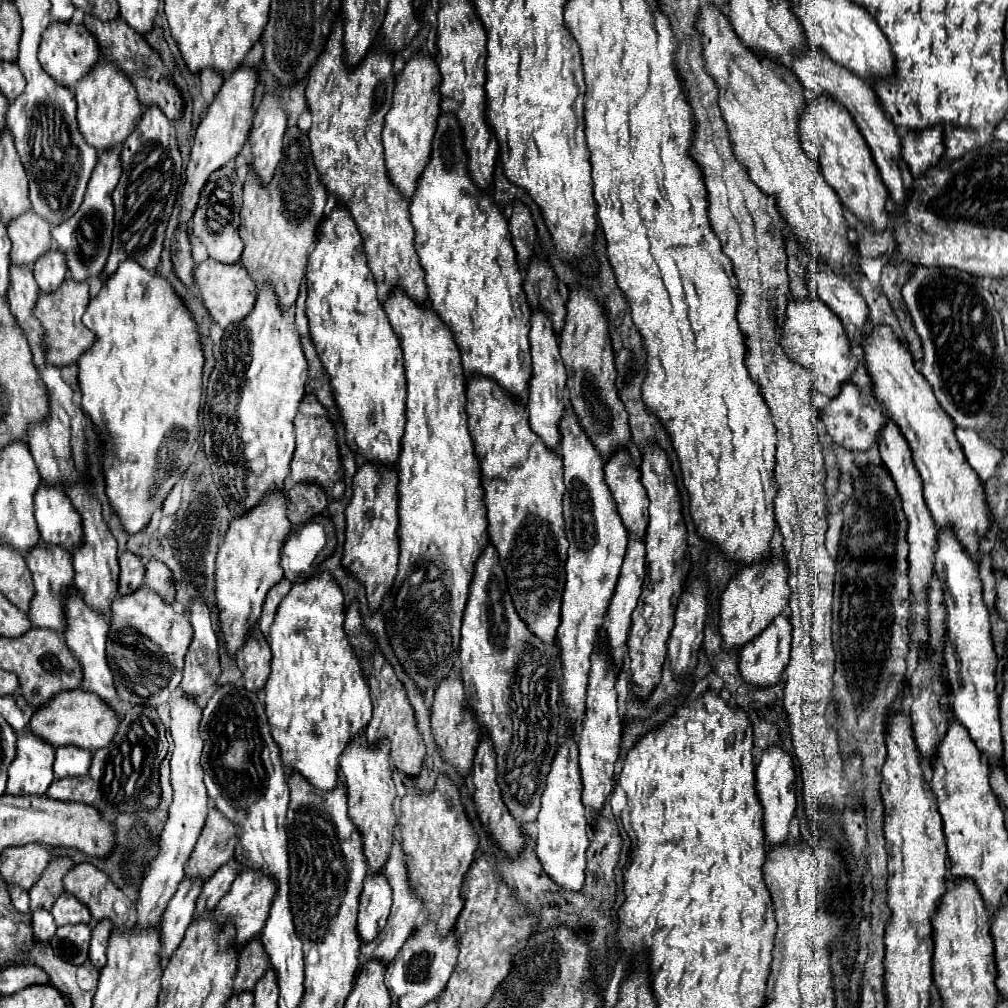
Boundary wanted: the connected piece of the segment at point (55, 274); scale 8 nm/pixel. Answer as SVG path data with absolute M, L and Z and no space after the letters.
M51 249L47 255L35 261L33 273L41 291L55 291L67 275L67 261L59 249Z

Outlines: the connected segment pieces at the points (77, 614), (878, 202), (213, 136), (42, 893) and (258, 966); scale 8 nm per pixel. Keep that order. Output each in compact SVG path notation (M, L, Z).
M71 585L71 595L67 595L67 619L71 619L71 623L63 635L65 635L67 647L73 651L73 655L83 665L83 685L81 687L85 691L97 693L113 709L117 709L121 713L123 701L119 699L119 695L113 687L113 675L111 675L107 659L105 659L105 643L107 643L109 623L103 619L103 615L99 615L97 611L91 611L91 607L87 607L87 603L83 603L83 599L79 599L79 591L75 591L75 585Z
M821 93L817 99L807 103L801 121L797 125L799 139L803 145L803 151L817 163L819 171L823 173L825 181L835 189L841 203L863 223L869 223L875 227L875 231L883 231L887 225L887 189L883 187L883 181L879 179L879 171L871 159L871 151L867 151L867 143L853 121L851 113L837 103L831 95Z
M245 67L239 69L235 73L231 73L221 91L217 93L215 101L209 105L205 119L199 123L197 133L195 133L195 141L193 141L193 149L189 155L189 163L185 167L185 185L181 187L181 203L179 203L179 217L177 217L177 229L175 229L175 237L177 237L177 249L173 253L173 271L175 275L187 285L187 289L199 299L199 293L195 289L193 283L193 257L191 257L191 243L189 243L189 219L197 207L199 201L199 193L203 189L203 185L207 183L209 175L217 169L221 169L225 163L229 163L231 159L235 159L235 155L243 149L249 131L251 131L251 123L253 123L253 91L257 85L257 75L253 71L253 67Z
M67 857L51 859L43 877L29 889L29 895L31 895L29 911L35 911L39 907L41 909L51 909L55 899L63 893L63 877L67 875L67 871L71 867L73 867L73 863Z
M259 939L249 941L249 945L245 945L239 951L239 967L237 967L237 977L233 985L233 995L243 993L243 991L253 991L255 983L261 979L267 967L269 963L261 947L261 941Z

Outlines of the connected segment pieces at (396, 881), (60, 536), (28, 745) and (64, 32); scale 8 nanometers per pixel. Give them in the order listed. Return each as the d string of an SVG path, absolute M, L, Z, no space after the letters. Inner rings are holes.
M399 841L393 843L389 861L387 861L387 865L385 865L385 877L387 877L387 881L391 883L391 889L393 889L393 907L391 907L391 915L389 915L389 919L387 919L387 925L385 925L383 931L379 933L379 937L377 937L375 941L363 945L361 959L359 959L359 967L363 967L363 959L371 959L371 957L383 959L383 963L389 965L389 963L395 959L395 955L399 953L401 945L409 939L411 929L413 929L413 925L415 925L415 919L419 917L419 913L421 913L421 909L423 909L421 899L415 897L413 887L411 887L411 883L409 883L407 865L405 865L405 861L403 861L403 849L401 849Z
M41 481L35 491L35 519L41 539L49 545L73 549L83 539L81 517L61 487L47 487Z
M29 729L19 735L17 739L17 753L9 767L9 781L7 781L7 793L11 795L45 795L53 781L53 757L55 749L51 749L51 743L39 739Z
M51 21L49 27L41 35L41 45L39 45L41 67L45 69L47 75L51 75L55 81L59 81L61 85L69 89L91 71L97 59L99 59L97 39L87 31L85 25L77 25L73 21L67 21L67 23Z

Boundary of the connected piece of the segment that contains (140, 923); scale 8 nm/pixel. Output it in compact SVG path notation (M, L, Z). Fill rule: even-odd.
M179 695L171 703L171 737L175 743L173 755L171 755L171 785L173 785L173 803L169 807L169 819L165 823L161 843L159 843L159 855L151 863L145 879L139 885L139 895L135 901L137 921L135 927L139 929L151 929L157 927L161 921L161 915L169 903L169 899L175 895L179 883L183 881L185 863L199 839L199 831L203 829L203 823L207 819L209 809L209 797L207 789L203 785L203 769L199 765L203 741L199 737L199 719L203 709L187 695Z

